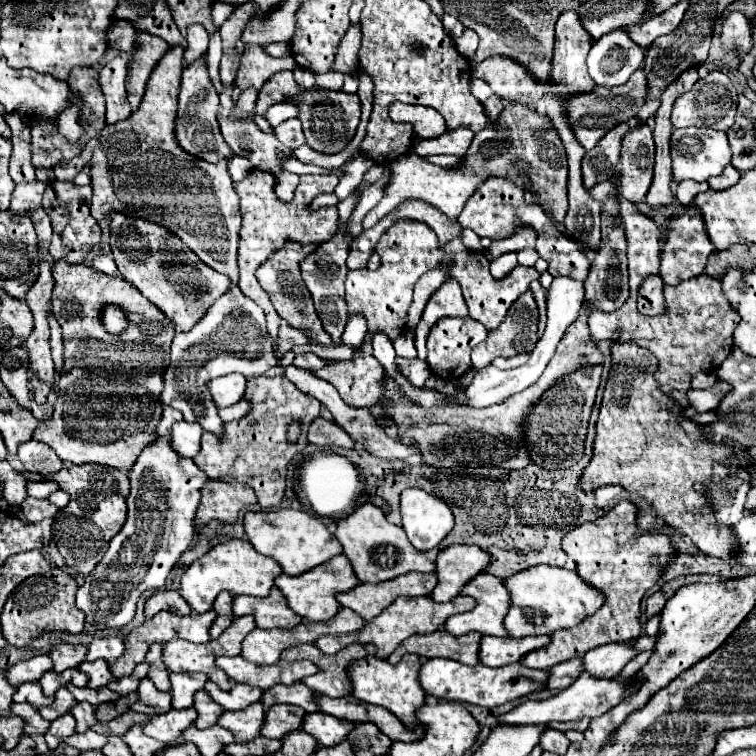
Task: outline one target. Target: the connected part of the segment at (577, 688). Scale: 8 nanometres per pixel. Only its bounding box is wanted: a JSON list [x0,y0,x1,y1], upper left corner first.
[499,675,629,725]

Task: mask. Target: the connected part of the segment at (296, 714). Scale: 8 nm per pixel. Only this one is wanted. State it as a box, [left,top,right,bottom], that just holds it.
[263,705,303,739]

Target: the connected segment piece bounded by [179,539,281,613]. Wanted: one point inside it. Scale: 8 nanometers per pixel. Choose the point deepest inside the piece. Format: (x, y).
(234, 566)

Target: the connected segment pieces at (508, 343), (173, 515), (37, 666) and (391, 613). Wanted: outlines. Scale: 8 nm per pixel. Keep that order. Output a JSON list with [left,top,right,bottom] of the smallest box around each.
[[471,291,537,367],[77,407,209,631],[5,655,51,687],[315,595,475,659]]

